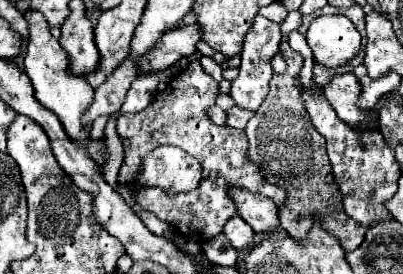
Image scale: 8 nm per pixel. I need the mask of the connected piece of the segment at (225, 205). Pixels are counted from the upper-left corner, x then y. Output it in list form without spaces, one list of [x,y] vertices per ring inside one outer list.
[[[192,60],[188,64],[188,68],[180,74],[180,76],[174,76],[166,90],[164,92],[158,92],[152,100],[152,104],[138,112],[138,114],[122,114],[118,118],[118,136],[124,138],[124,146],[126,146],[126,158],[124,158],[124,164],[120,168],[120,174],[118,174],[118,182],[124,182],[124,184],[132,184],[134,178],[140,174],[140,160],[148,154],[148,150],[152,150],[152,146],[160,146],[160,144],[172,144],[172,146],[180,146],[184,148],[188,154],[192,154],[204,170],[210,170],[206,172],[206,176],[202,178],[200,186],[194,190],[194,192],[186,192],[186,194],[168,194],[164,192],[162,188],[142,188],[136,192],[136,200],[138,204],[144,208],[144,210],[150,210],[154,212],[160,220],[168,222],[172,228],[176,228],[180,234],[188,236],[188,238],[196,238],[200,242],[204,240],[210,240],[212,236],[220,234],[224,224],[236,216],[236,202],[232,200],[230,196],[230,190],[232,188],[246,188],[248,192],[254,192],[254,194],[264,194],[268,198],[272,198],[278,206],[284,204],[286,200],[286,192],[284,188],[276,186],[276,184],[270,184],[264,174],[258,170],[256,164],[252,164],[248,158],[246,158],[246,150],[248,150],[248,140],[246,140],[246,134],[244,130],[234,130],[234,128],[228,128],[228,126],[216,126],[210,118],[208,118],[208,108],[214,104],[216,96],[220,94],[218,90],[218,82],[208,74],[204,72],[202,64],[198,60]]]

